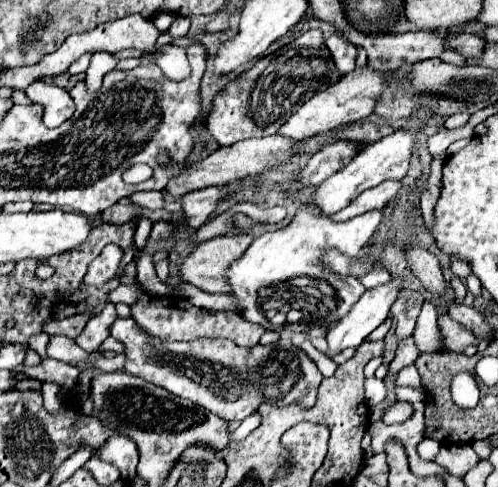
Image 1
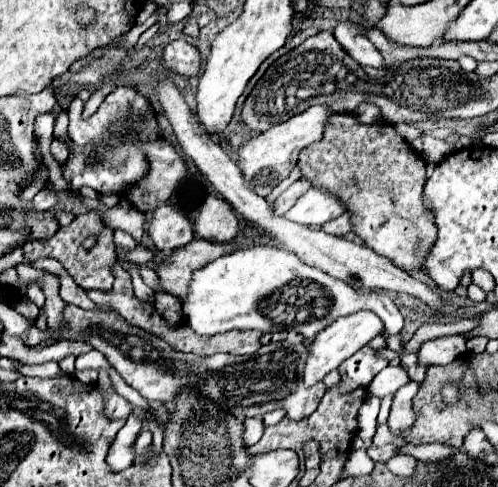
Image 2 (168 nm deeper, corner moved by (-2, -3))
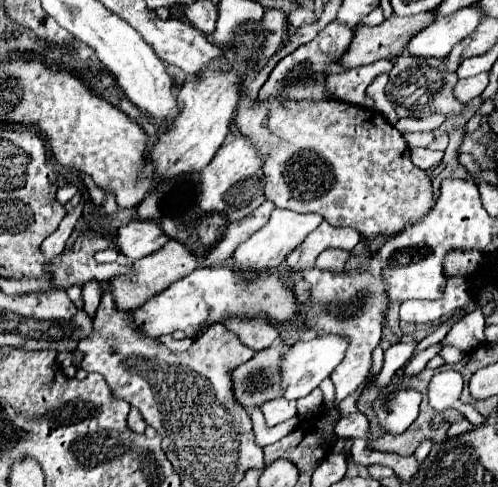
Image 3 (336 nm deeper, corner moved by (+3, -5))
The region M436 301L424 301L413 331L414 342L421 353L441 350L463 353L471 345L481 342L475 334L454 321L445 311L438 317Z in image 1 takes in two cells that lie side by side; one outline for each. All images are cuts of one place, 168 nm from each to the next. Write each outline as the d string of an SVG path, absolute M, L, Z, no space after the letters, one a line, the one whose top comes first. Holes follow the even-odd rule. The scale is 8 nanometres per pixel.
M424 301L413 331L414 342L421 353L443 350L438 328L438 305L436 301Z
M445 311L438 317L438 328L441 335L442 347L446 352L463 353L471 345L477 346L481 342L475 334L454 321Z

